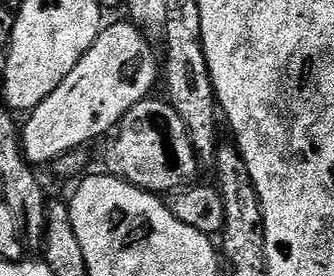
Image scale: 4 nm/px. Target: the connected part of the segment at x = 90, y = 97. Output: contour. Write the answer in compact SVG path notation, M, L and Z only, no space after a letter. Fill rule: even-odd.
M126 19L103 28L80 63L68 71L68 79L41 101L21 126L22 154L31 165L49 166L66 153L117 130L124 114L153 94L150 92L154 84L160 81L160 57L154 54L146 37L143 30Z

